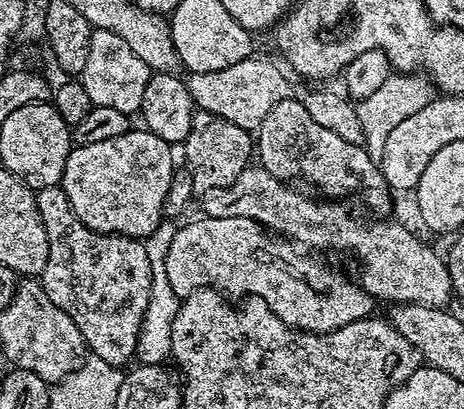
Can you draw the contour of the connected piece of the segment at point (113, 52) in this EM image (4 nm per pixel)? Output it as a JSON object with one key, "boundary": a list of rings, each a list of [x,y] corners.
{"boundary":[[[104,28],[92,31],[89,42],[89,58],[85,70],[81,73],[81,82],[94,106],[110,106],[112,110],[121,110],[128,114],[139,112],[141,98],[145,98],[145,85],[149,83],[151,68],[117,34]]]}

